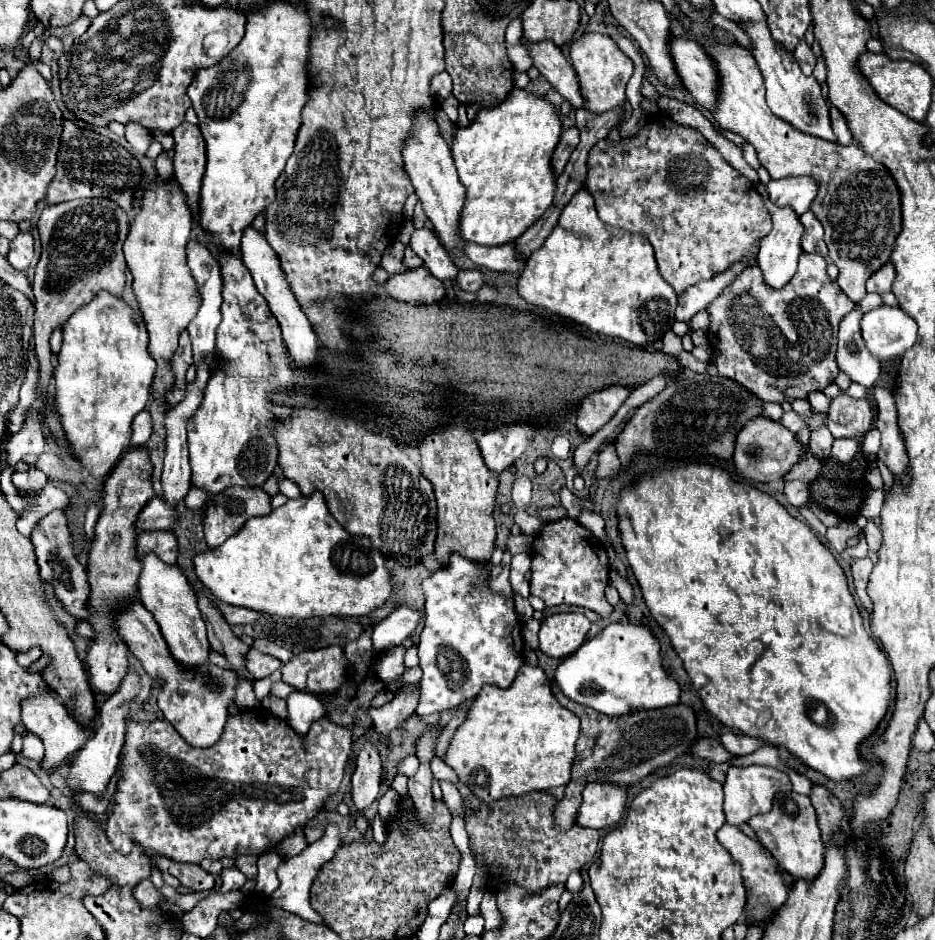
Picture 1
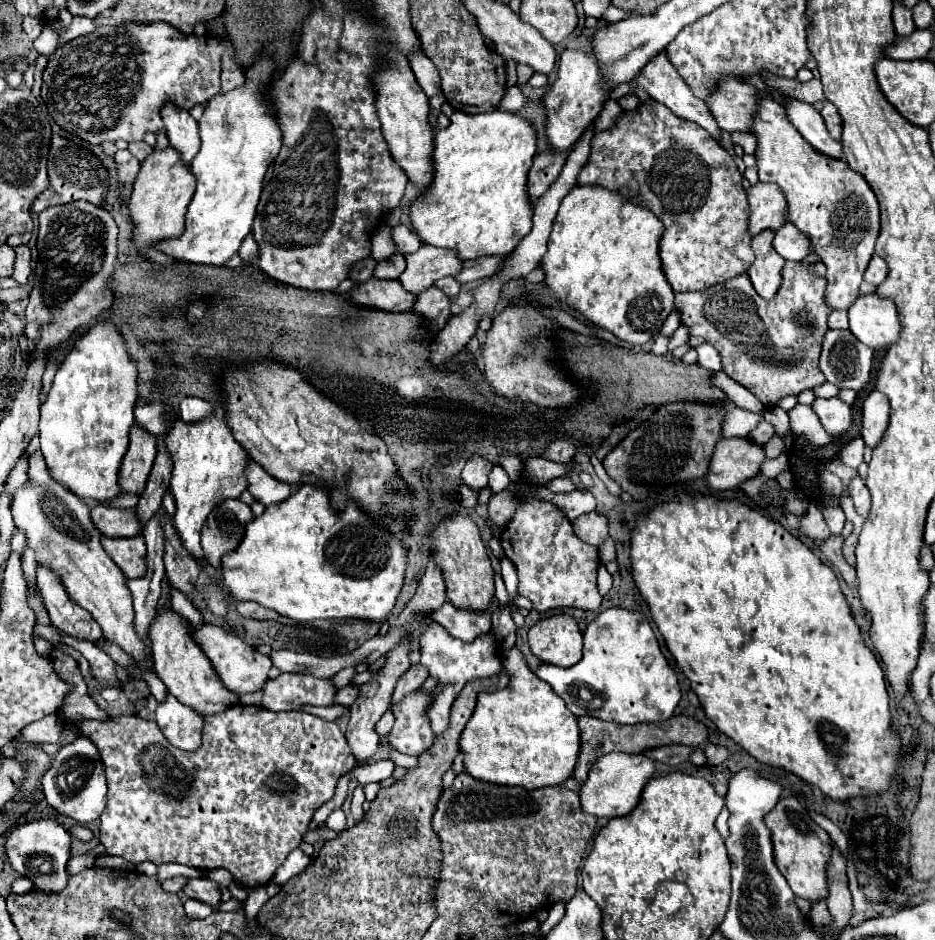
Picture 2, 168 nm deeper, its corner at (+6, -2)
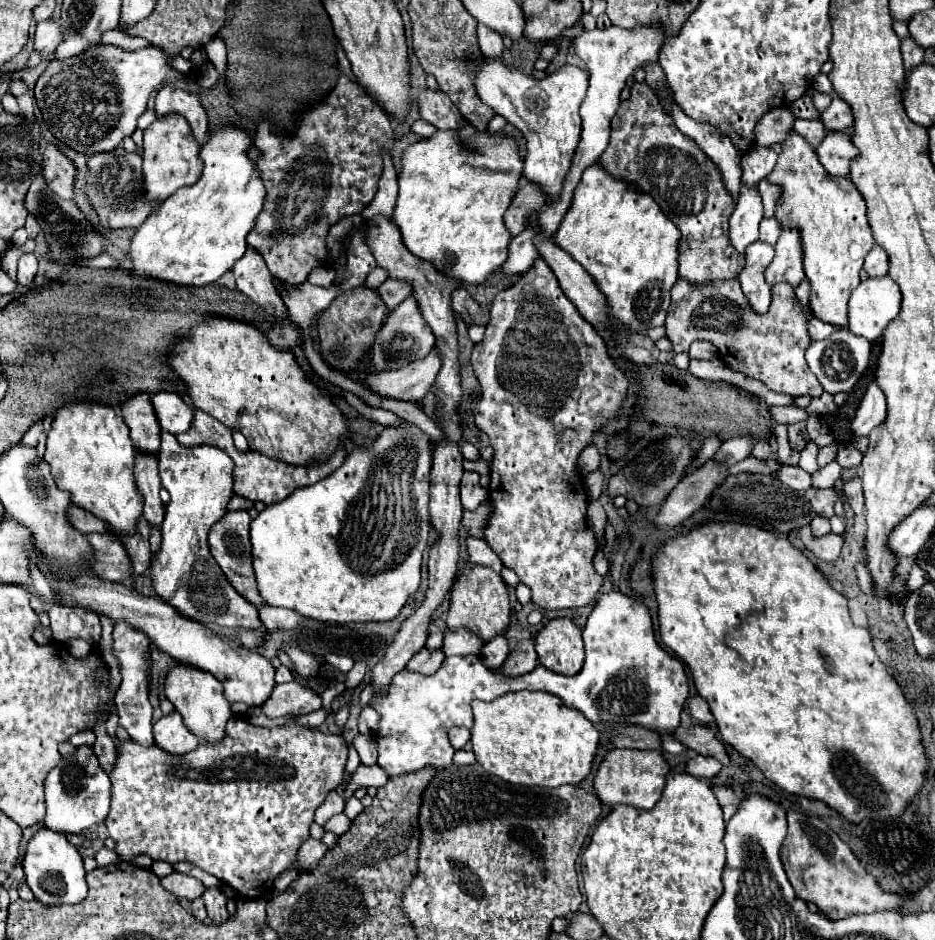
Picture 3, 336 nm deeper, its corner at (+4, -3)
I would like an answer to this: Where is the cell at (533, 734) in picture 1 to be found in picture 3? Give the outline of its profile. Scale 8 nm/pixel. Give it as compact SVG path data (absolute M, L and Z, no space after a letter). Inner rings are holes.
M510 691L494 701L474 701L474 727L472 727L472 751L476 761L486 767L492 775L498 775L514 785L538 785L538 787L560 787L578 785L592 767L592 759L598 749L598 729L572 707L566 707L562 699L544 691Z

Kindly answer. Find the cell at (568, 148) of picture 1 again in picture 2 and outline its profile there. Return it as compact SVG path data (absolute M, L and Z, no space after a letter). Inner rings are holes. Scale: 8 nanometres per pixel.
M548 150L534 158L534 164L528 172L528 198L532 204L558 178L564 162L566 162L566 154L548 154Z

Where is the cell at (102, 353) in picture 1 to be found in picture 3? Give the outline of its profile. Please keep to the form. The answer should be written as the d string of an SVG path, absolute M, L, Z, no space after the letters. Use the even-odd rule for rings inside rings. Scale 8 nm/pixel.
M74 401L70 405L60 405L54 411L44 453L56 485L72 493L74 505L106 521L114 535L132 533L136 519L142 513L142 495L136 491L132 477L134 447L128 431L122 415L116 415L110 405Z

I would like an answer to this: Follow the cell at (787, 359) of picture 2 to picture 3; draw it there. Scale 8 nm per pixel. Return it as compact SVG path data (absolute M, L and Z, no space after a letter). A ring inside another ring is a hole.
M678 279L672 287L672 303L666 317L666 337L674 345L674 353L688 351L692 341L706 339L718 347L720 359L736 373L762 381L776 393L822 395L822 385L810 371L804 353L812 339L808 335L808 321L812 317L810 305L802 305L788 283L772 287L772 305L766 315L754 313L738 279L710 281L692 285Z

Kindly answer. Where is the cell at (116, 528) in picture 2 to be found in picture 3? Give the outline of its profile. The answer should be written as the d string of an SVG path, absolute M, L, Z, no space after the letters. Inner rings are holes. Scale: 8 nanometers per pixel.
M74 505L68 511L68 519L84 535L94 533L94 531L98 531L98 533L106 531L106 523L102 523L102 519L94 519L94 515L90 515L88 511L82 511L80 507L74 507Z

